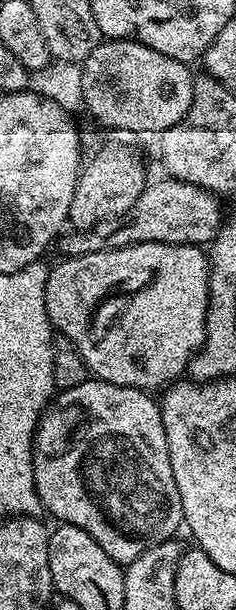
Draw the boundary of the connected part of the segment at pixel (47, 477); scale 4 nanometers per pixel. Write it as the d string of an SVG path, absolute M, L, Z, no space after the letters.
M88 380L77 384L77 388L58 391L39 420L39 428L35 432L35 444L31 448L33 480L39 493L40 507L44 511L48 510L56 518L54 520L56 523L76 526L89 532L89 536L93 536L93 540L97 540L97 544L101 544L101 548L105 548L108 556L120 564L137 560L137 556L141 556L141 552L145 552L150 546L174 539L176 537L175 529L184 525L181 492L177 492L177 480L173 480L173 464L169 464L169 444L165 440L165 424L159 411L159 402L151 398L154 397L146 390L125 388L98 380Z

